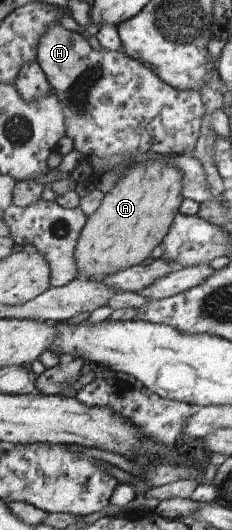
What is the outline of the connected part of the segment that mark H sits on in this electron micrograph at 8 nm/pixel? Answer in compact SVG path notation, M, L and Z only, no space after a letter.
M59 23L53 24L43 34L37 54L37 61L47 74L52 90L63 104L67 136L73 140L73 147L85 160L123 156L125 160L135 162L147 152L190 155L201 138L201 118L205 114L201 94L195 90L177 90L159 78L150 65L131 58L125 52L109 52L103 48L95 50L83 37L81 31L67 30Z

